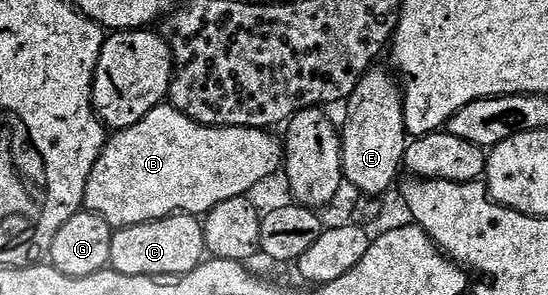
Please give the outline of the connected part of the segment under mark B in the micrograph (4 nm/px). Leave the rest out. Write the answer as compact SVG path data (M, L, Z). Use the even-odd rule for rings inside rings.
M163 103L156 105L144 119L140 119L134 125L129 125L127 129L119 129L107 140L106 146L102 148L102 154L96 159L96 167L92 167L92 175L88 175L88 187L86 188L85 208L91 213L100 215L115 230L126 229L129 225L139 225L145 221L159 221L165 217L175 215L205 215L212 211L220 203L225 203L228 199L245 197L253 194L253 189L261 181L266 181L274 172L281 170L284 165L284 145L281 140L274 138L273 132L265 129L249 129L248 127L228 127L227 125L201 125L188 115L184 115L175 105Z

